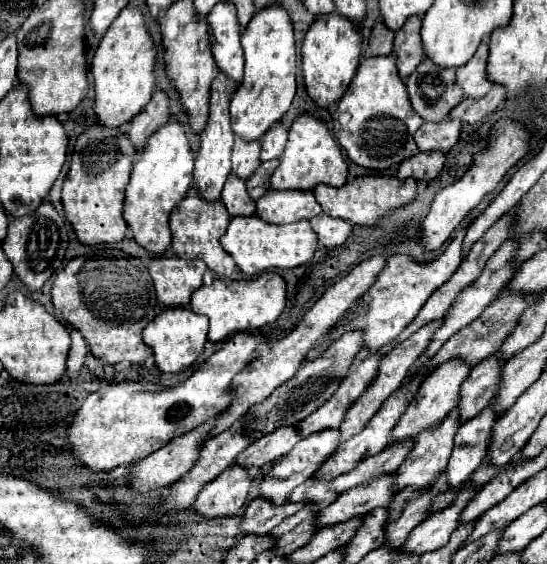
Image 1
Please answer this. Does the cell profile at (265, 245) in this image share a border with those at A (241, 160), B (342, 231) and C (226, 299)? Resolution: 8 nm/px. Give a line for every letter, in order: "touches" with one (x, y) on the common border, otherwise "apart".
A: apart
B: touches (314, 231)
C: touches (261, 272)

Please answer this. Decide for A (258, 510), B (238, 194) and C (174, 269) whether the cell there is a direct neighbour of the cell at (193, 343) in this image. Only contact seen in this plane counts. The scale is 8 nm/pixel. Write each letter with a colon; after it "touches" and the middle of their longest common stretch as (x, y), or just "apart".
A: apart
B: apart
C: touches (175, 306)

